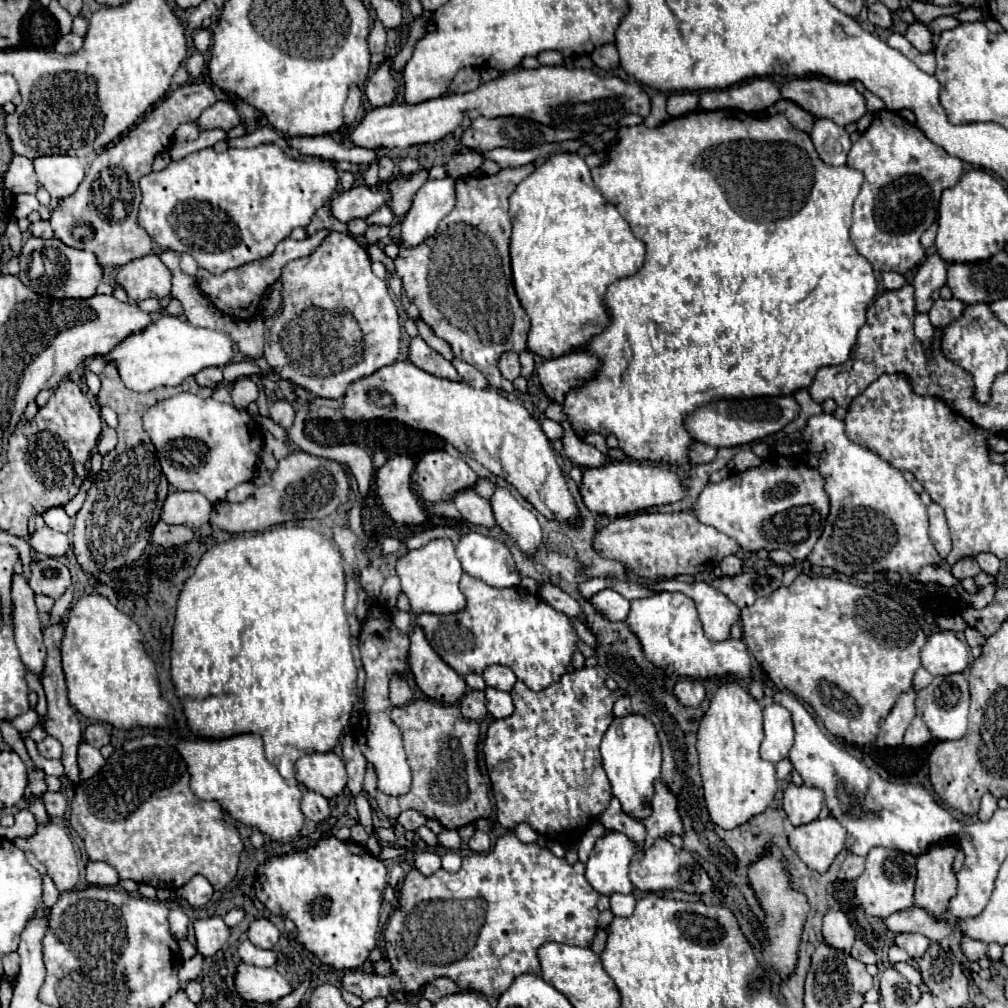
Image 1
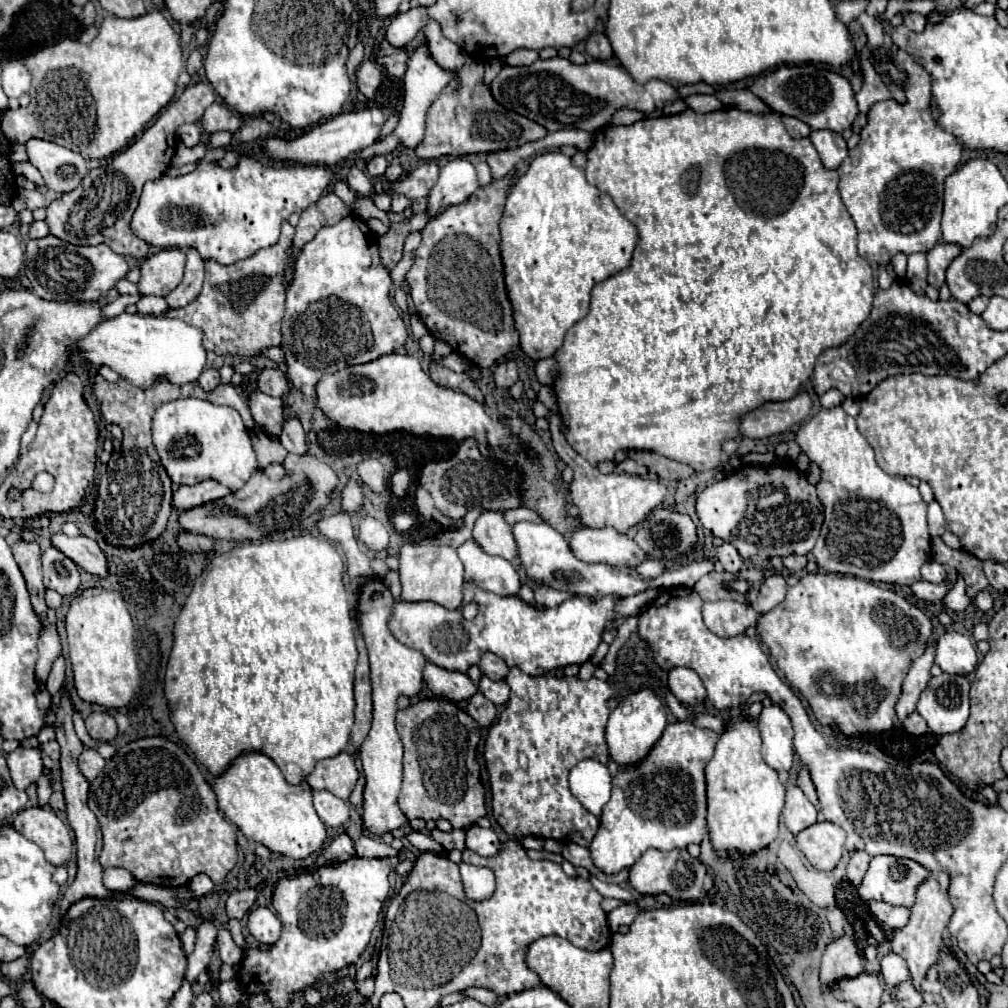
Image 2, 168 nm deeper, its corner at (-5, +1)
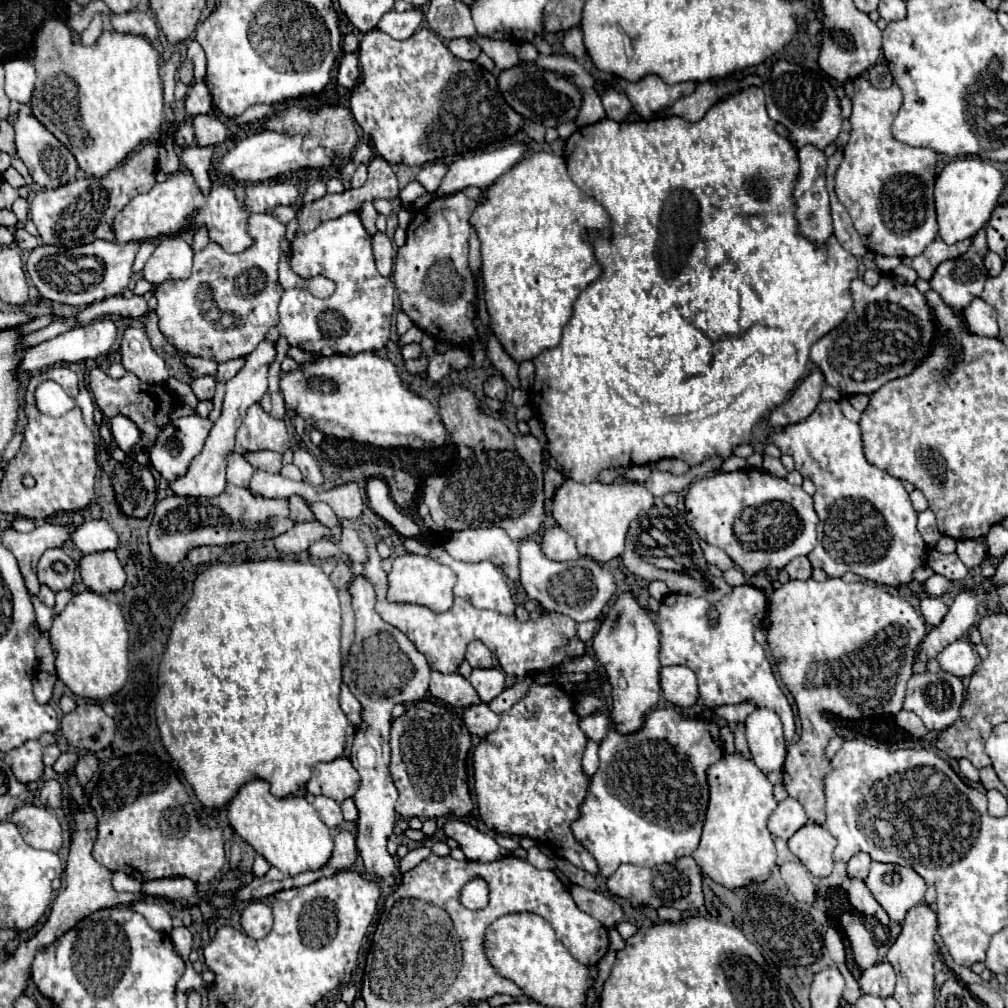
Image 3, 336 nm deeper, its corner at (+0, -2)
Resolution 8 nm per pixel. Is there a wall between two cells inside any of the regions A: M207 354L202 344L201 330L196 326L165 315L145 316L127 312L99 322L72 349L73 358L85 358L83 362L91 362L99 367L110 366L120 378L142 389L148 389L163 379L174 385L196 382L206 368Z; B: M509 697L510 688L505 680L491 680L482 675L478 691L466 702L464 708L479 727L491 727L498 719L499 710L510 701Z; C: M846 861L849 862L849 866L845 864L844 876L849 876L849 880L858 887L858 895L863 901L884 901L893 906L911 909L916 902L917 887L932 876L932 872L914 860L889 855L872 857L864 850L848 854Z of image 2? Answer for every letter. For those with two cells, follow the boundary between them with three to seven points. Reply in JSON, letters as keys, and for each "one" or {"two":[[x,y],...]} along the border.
{"A":"one","B":{"two":[[477,691],[480,691],[500,708]]},"C":{"two":[[872,857],[865,872],[858,887]]}}

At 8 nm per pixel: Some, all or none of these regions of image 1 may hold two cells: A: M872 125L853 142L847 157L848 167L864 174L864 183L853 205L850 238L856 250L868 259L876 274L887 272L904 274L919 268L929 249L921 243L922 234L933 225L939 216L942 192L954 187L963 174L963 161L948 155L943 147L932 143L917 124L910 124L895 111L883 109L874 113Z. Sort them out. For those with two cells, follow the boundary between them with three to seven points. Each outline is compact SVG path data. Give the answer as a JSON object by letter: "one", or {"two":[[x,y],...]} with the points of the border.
{"A":"one"}

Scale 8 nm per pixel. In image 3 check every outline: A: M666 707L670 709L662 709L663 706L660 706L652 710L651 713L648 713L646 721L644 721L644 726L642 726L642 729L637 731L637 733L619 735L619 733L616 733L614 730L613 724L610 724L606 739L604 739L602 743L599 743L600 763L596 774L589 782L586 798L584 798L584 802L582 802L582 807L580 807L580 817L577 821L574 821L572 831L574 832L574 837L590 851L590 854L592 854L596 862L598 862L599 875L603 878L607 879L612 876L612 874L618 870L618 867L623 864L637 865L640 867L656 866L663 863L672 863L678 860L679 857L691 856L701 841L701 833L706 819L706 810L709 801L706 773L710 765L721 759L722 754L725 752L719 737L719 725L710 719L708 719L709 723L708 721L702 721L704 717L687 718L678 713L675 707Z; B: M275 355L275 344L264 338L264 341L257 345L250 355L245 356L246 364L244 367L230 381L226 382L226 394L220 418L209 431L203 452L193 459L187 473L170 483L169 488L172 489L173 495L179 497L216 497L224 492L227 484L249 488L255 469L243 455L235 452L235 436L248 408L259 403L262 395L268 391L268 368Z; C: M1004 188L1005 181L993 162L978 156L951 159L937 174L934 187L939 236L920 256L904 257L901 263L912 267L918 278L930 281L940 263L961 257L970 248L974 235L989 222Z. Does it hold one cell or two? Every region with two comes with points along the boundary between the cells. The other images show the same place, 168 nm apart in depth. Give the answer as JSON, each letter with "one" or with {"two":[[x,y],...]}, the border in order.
{"A":"one","B":{"two":[[234,452],[230,452],[224,457],[225,481],[227,483]]},"C":{"two":[[938,237],[947,244],[972,238]]}}

